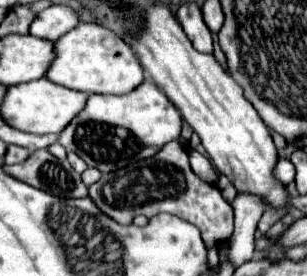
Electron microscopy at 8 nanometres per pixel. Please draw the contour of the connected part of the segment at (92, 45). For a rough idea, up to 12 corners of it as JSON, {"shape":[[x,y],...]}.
{"shape":[[79,23],[55,43],[47,77],[125,95],[145,81],[111,29]]}

